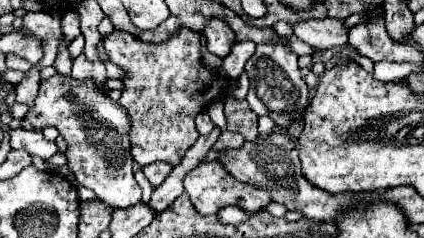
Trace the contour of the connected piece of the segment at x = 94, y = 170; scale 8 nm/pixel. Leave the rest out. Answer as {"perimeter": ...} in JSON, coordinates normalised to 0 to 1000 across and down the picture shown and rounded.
{"perimeter":[[[137,307],[108,340],[94,340],[85,433],[61,483],[80,534],[132,534],[142,550],[160,601],[160,702],[175,718],[184,777],[217,794],[231,836],[278,878],[311,870],[335,828],[335,794],[311,727],[316,668],[307,651],[302,492],[297,458],[241,382],[222,332],[179,340]]]}

